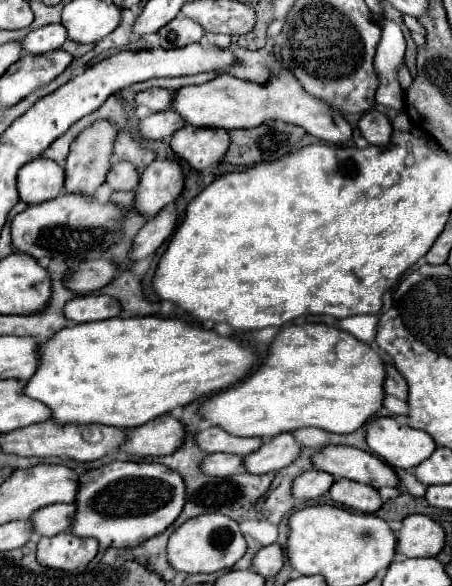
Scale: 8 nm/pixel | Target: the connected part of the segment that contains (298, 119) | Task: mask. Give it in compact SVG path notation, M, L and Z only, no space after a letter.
M285 68L273 72L271 82L265 86L233 78L231 74L219 74L201 86L179 88L173 92L171 110L175 110L187 124L197 128L255 128L269 120L283 120L305 128L311 136L329 144L345 144L351 140L349 122L339 112L329 108L329 104L309 96L301 84L297 84L297 78Z

